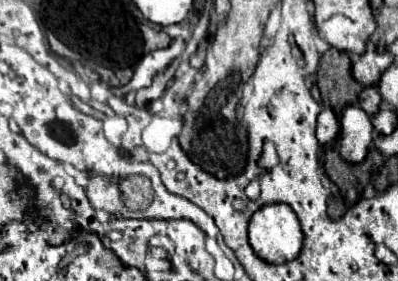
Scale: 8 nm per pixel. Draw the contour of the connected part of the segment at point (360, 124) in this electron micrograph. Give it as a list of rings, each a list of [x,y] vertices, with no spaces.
[[[349,105],[341,115],[341,157],[349,163],[361,163],[373,141],[371,117],[357,105]]]

